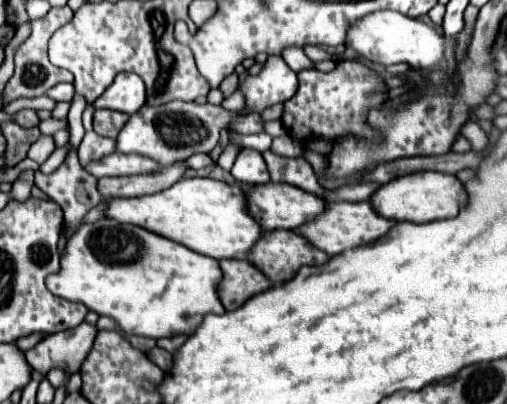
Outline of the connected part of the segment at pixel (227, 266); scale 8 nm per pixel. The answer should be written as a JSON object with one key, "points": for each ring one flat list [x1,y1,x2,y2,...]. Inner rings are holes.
{"points":[[225,259,219,263,223,271,223,281,219,285,219,295,227,311,239,309,249,297,263,293,273,283,247,259]]}

